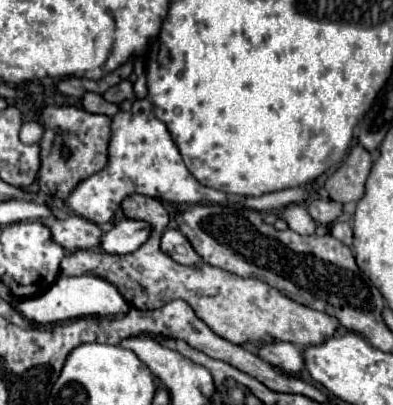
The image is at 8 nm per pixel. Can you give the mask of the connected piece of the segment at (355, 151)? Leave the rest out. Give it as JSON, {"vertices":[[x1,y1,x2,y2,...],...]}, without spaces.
{"vertices":[[360,143,350,149,342,167,326,181,330,199,342,205,358,201,364,195,364,183,372,167,372,155]]}

